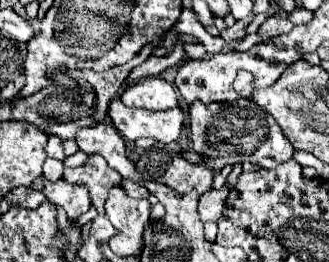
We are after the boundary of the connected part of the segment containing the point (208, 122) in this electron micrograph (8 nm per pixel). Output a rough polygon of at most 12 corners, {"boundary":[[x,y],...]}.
{"boundary":[[248,99],[190,105],[192,149],[210,169],[274,169],[294,155]]}

